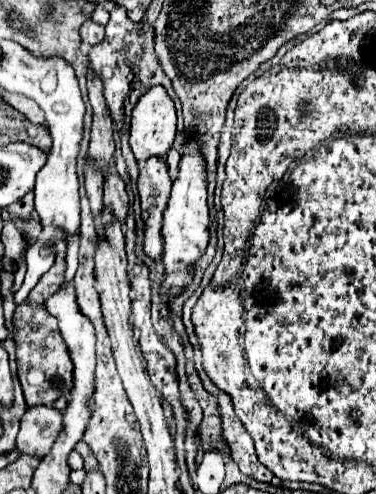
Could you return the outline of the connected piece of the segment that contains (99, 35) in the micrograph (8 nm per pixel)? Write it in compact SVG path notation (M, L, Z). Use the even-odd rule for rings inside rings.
M88 18L88 20L82 24L82 28L80 28L80 36L82 36L82 42L84 42L86 46L100 44L102 38L104 38L104 26L100 26L100 24L96 24L96 22L92 22L92 20Z

